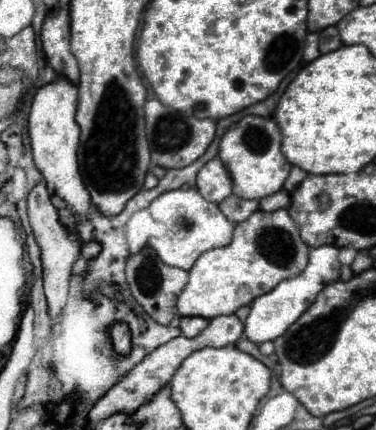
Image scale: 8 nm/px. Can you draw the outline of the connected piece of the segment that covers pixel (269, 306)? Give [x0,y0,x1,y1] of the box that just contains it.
[244,244,340,344]

